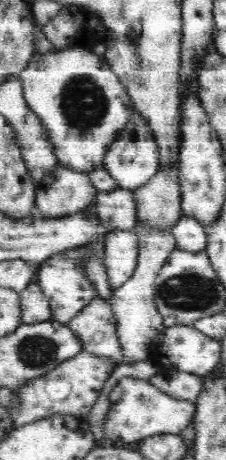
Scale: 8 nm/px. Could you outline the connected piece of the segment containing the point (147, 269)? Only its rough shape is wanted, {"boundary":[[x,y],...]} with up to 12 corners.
{"boundary":[[135,225],[133,276],[112,292],[123,363],[152,359],[166,326],[157,275],[171,232]]}

